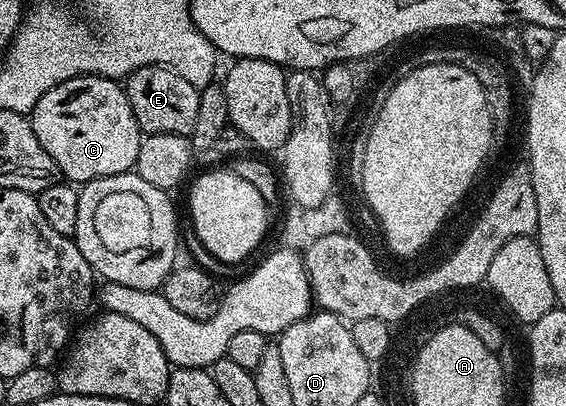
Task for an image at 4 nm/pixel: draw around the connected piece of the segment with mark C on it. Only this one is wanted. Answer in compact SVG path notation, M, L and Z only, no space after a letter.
M80 74L74 80L50 88L30 115L38 144L50 152L61 175L69 183L83 184L95 178L129 173L138 160L142 131L134 120L127 89L115 78Z

